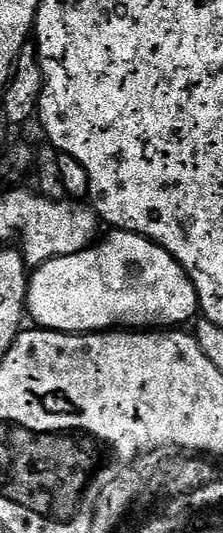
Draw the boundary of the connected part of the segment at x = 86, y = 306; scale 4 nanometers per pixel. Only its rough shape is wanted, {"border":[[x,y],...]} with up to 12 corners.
{"border":[[112,232],[28,280],[42,330],[152,328],[198,314],[157,242]]}

